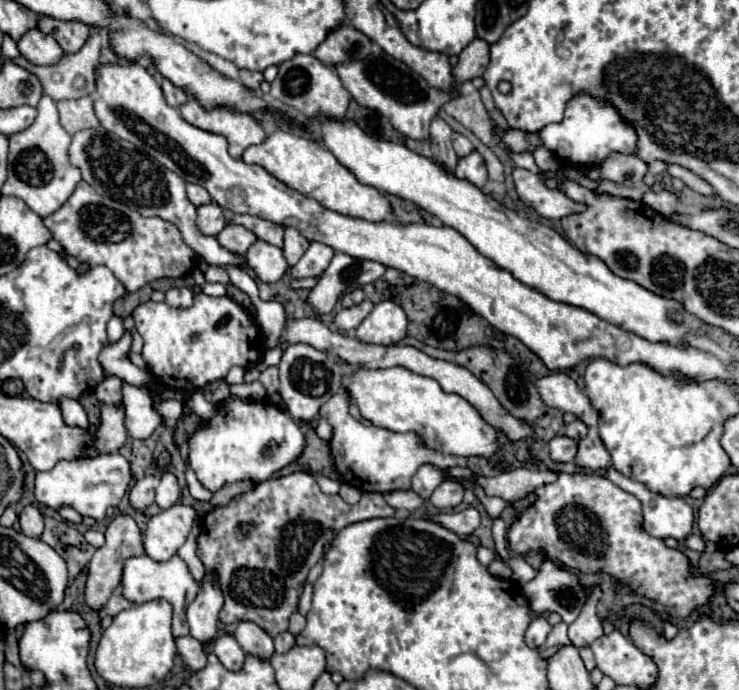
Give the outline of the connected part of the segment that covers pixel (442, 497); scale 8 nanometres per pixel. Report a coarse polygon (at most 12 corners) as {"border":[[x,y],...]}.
{"border":[[443,480],[429,502],[443,510],[463,502],[465,488]]}

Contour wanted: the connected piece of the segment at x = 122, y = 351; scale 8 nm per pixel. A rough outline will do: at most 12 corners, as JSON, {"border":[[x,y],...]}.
{"border":[[131,332],[107,344],[99,354],[101,366],[123,382],[147,390],[155,380],[129,360]]}

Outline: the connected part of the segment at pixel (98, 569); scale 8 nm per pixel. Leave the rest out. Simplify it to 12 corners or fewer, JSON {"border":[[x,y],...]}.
{"border":[[115,516],[89,564],[85,602],[101,610],[123,562],[143,554],[143,534]]}

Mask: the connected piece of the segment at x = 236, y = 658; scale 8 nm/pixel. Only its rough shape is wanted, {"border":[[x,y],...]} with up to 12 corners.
{"border":[[231,634],[215,638],[211,650],[227,670],[243,666],[245,652]]}

